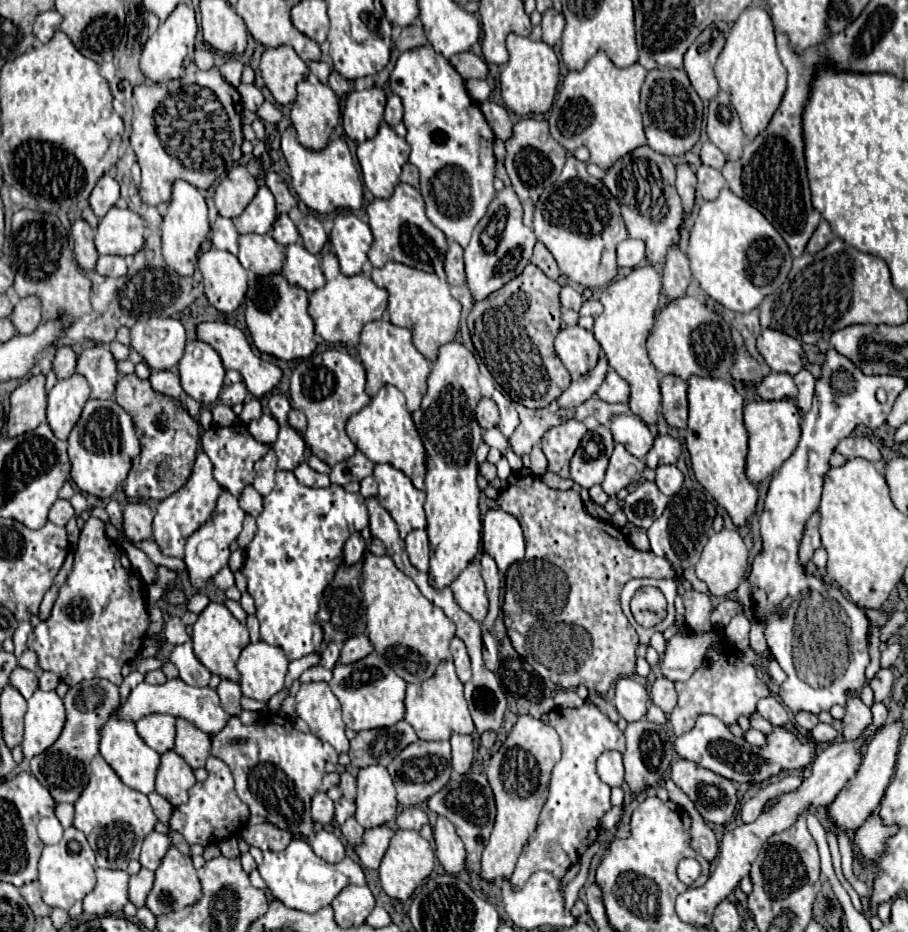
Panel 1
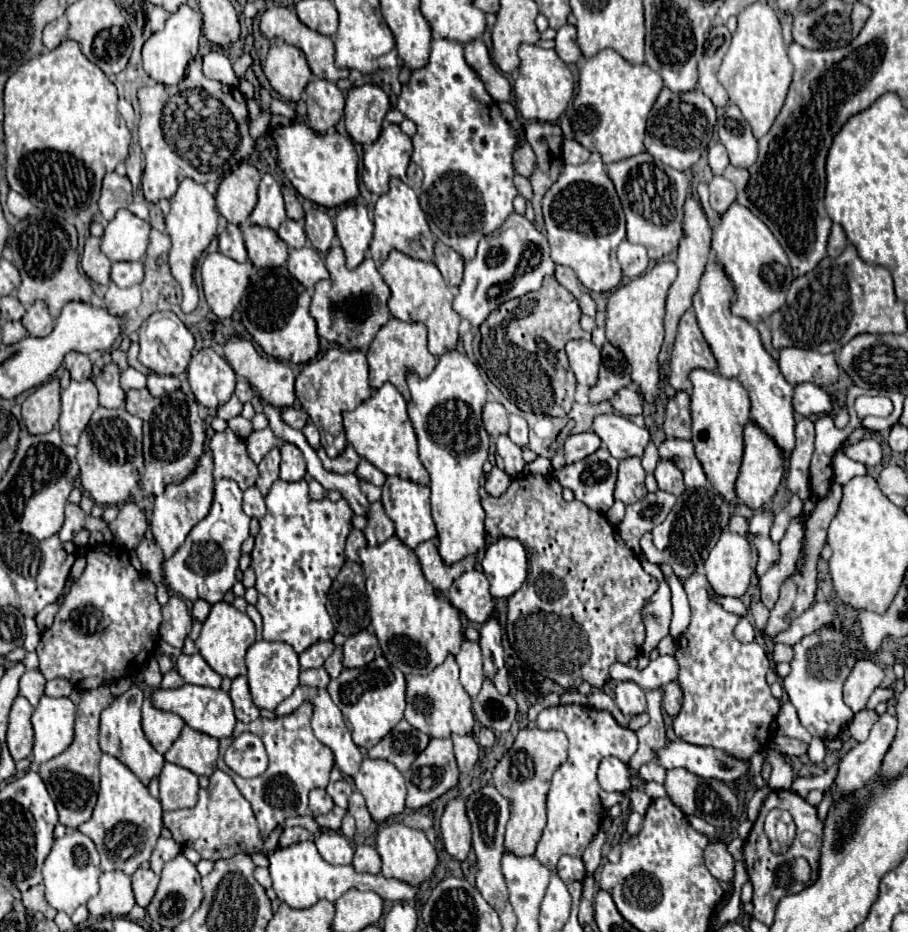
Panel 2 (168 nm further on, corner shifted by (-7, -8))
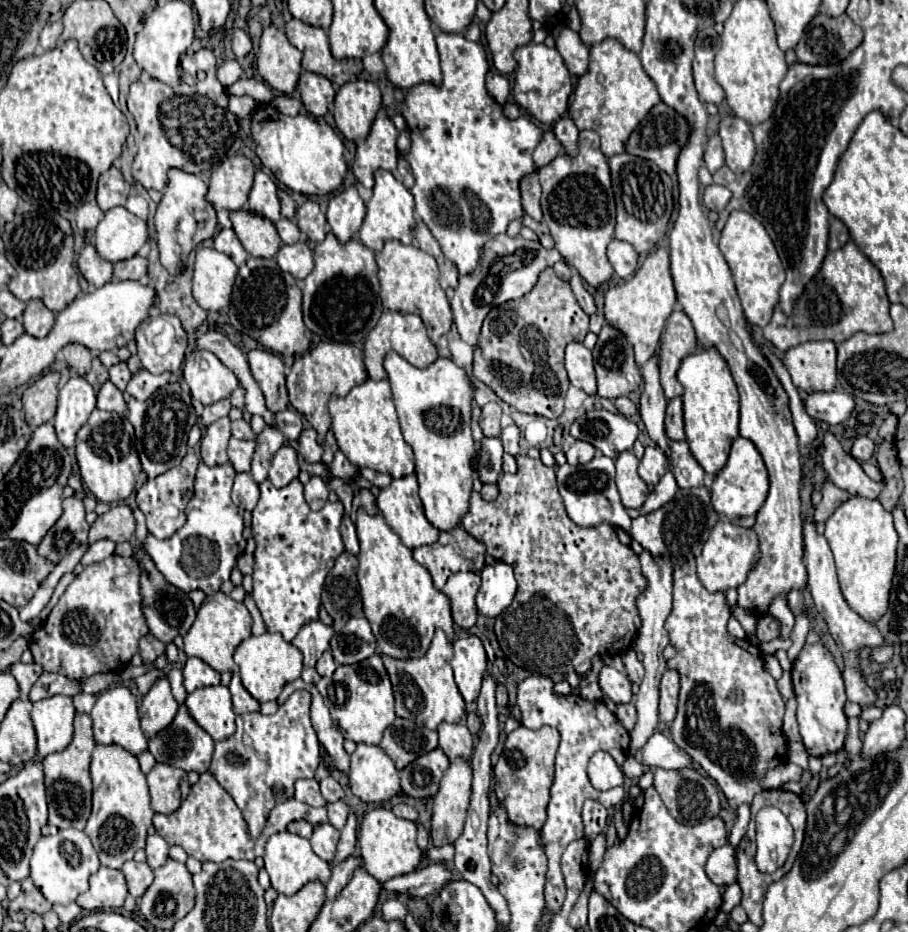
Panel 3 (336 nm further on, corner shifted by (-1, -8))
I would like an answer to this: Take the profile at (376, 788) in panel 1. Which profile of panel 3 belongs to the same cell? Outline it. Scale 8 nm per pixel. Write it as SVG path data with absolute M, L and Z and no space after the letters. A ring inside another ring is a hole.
M357 744L357 750L351 754L351 770L349 770L349 786L355 796L359 796L365 802L383 804L397 796L399 792L399 772L389 760L389 756L383 752L381 746L375 744Z

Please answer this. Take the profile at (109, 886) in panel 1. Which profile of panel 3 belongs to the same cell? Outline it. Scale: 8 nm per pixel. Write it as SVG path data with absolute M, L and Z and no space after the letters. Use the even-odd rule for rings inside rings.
M101 866L97 874L89 878L89 890L77 898L77 904L85 910L109 910L121 908L127 896L127 884L121 870Z

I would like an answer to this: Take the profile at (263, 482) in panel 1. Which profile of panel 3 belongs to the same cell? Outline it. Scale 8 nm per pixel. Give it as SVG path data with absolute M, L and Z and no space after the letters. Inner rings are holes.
M265 426L261 434L257 434L255 440L255 454L251 462L251 476L257 484L261 484L267 478L267 472L271 468L271 460L275 452L285 444L285 436L277 426Z

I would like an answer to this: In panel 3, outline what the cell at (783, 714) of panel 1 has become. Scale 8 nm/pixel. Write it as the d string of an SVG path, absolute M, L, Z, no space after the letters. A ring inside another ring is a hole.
M789 700L787 702L787 712L785 712L785 722L783 722L783 734L785 734L785 738L789 742L799 742L801 740L797 718L795 718L795 710L797 710L797 702Z

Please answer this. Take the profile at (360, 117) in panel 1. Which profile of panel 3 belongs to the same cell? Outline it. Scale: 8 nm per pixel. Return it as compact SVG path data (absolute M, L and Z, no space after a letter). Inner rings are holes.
M369 80L343 84L335 96L335 110L333 110L339 132L351 142L365 140L379 106L381 106L381 92L377 84Z

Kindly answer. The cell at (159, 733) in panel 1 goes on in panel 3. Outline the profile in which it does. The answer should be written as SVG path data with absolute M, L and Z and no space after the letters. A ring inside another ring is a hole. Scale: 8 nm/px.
M163 676L155 680L147 696L139 704L139 716L141 716L141 730L147 738L153 738L157 732L167 728L175 714L177 714L177 700L171 694L169 680Z

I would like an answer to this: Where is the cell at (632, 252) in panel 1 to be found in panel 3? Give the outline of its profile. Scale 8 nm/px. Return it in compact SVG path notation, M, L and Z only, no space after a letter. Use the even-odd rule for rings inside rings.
M613 240L607 248L607 256L619 278L629 278L637 268L637 252L627 242Z

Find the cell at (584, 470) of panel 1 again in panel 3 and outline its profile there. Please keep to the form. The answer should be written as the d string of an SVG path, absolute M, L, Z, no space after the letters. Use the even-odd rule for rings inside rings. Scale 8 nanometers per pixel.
M601 452L595 454L595 458L589 464L563 464L557 468L557 484L559 484L559 494L565 502L569 518L583 526L583 528L593 528L603 522L619 526L623 530L629 530L631 518L621 504L617 486L615 486L615 462L607 456L601 456Z

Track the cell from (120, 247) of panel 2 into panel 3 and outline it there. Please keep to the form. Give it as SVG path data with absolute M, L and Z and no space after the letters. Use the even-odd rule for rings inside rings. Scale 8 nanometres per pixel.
M123 206L105 212L105 218L95 230L95 246L107 262L119 262L135 256L147 242L147 224Z

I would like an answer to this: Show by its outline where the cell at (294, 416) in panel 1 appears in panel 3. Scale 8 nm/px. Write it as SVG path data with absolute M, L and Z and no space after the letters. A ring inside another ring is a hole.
M313 428L301 432L301 438L299 438L299 454L303 456L303 460L305 460L307 464L323 462L323 460L321 460L321 456L323 456L323 446L319 444L317 432L315 432Z

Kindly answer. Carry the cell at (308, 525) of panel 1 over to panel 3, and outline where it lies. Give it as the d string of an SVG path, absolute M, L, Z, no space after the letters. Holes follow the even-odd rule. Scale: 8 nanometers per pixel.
M269 480L259 484L261 498L253 508L253 538L257 540L253 566L253 598L269 632L279 632L291 642L303 624L319 618L321 588L333 570L335 558L345 550L339 534L343 504L327 502L321 510L311 510L303 498L303 484L293 480L285 488L275 488Z

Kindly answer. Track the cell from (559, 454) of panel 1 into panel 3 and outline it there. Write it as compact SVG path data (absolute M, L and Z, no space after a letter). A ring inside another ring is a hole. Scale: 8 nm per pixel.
M575 440L571 448L567 450L567 462L569 464L587 464L595 456L595 448L589 442Z

